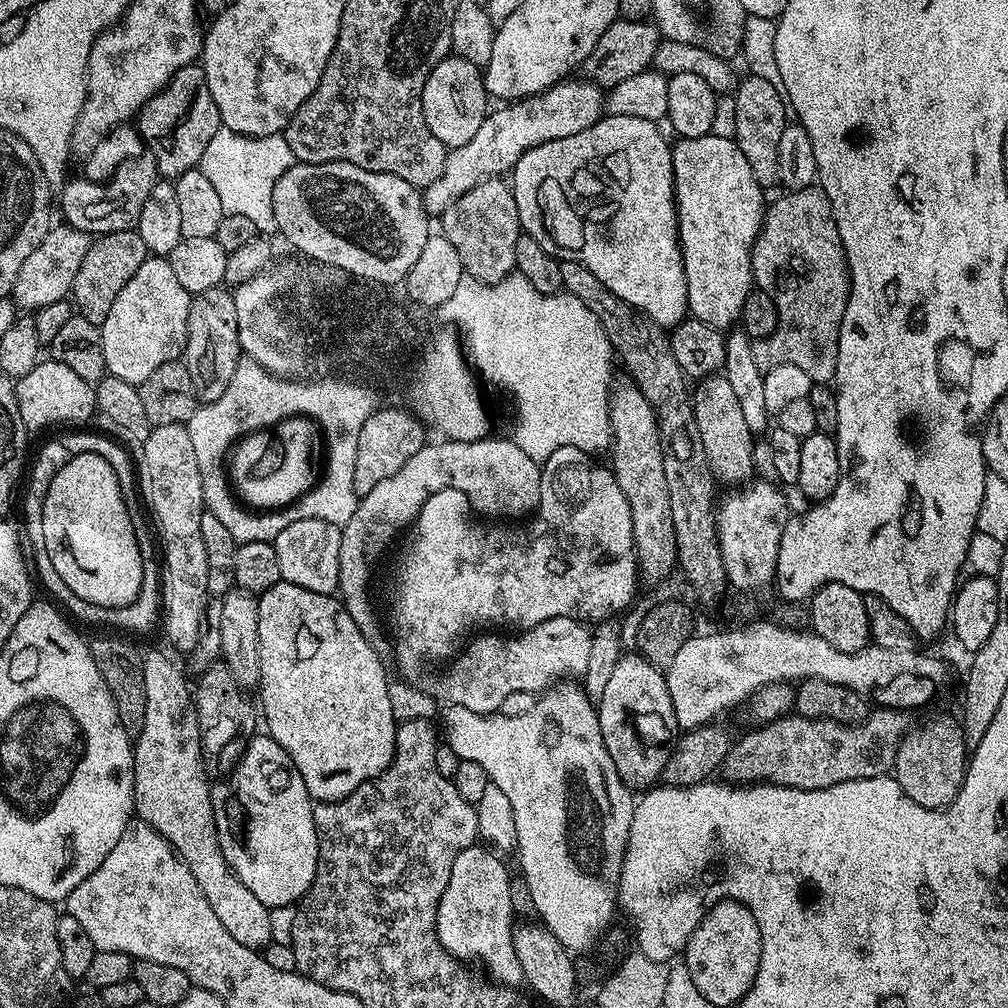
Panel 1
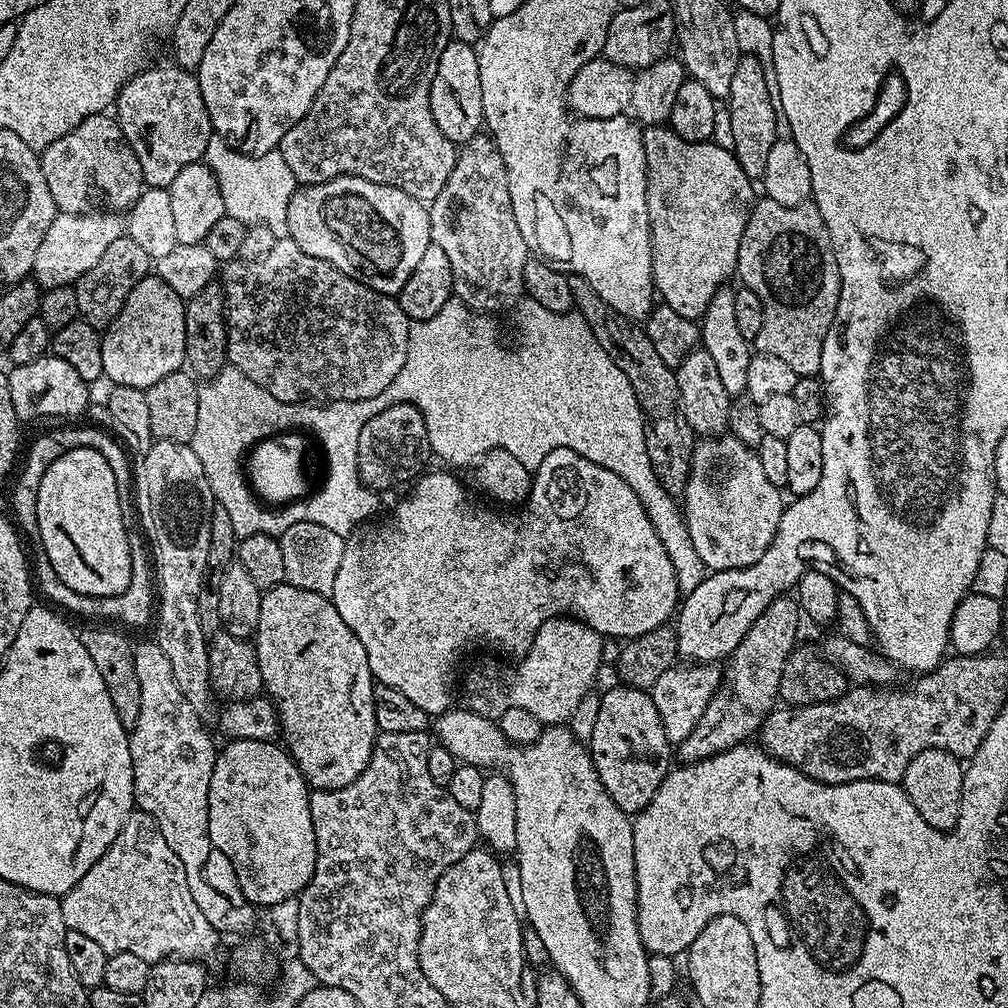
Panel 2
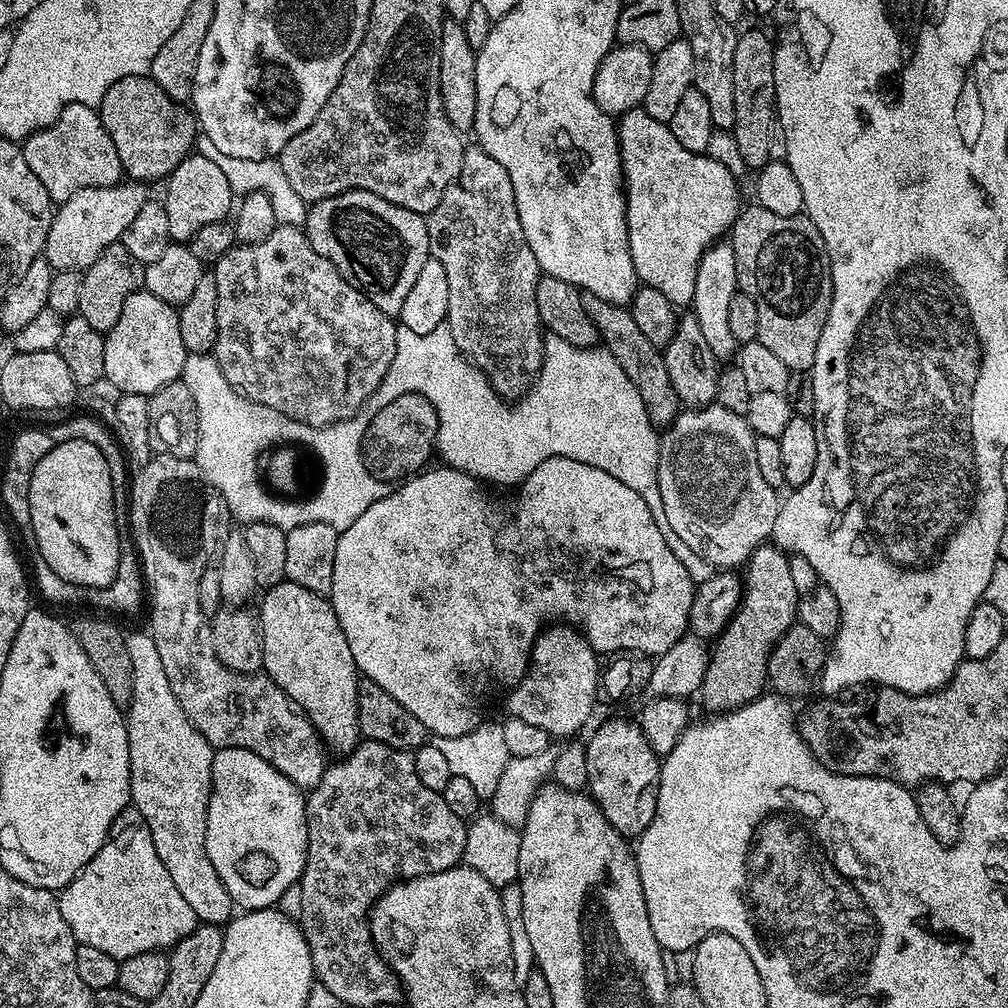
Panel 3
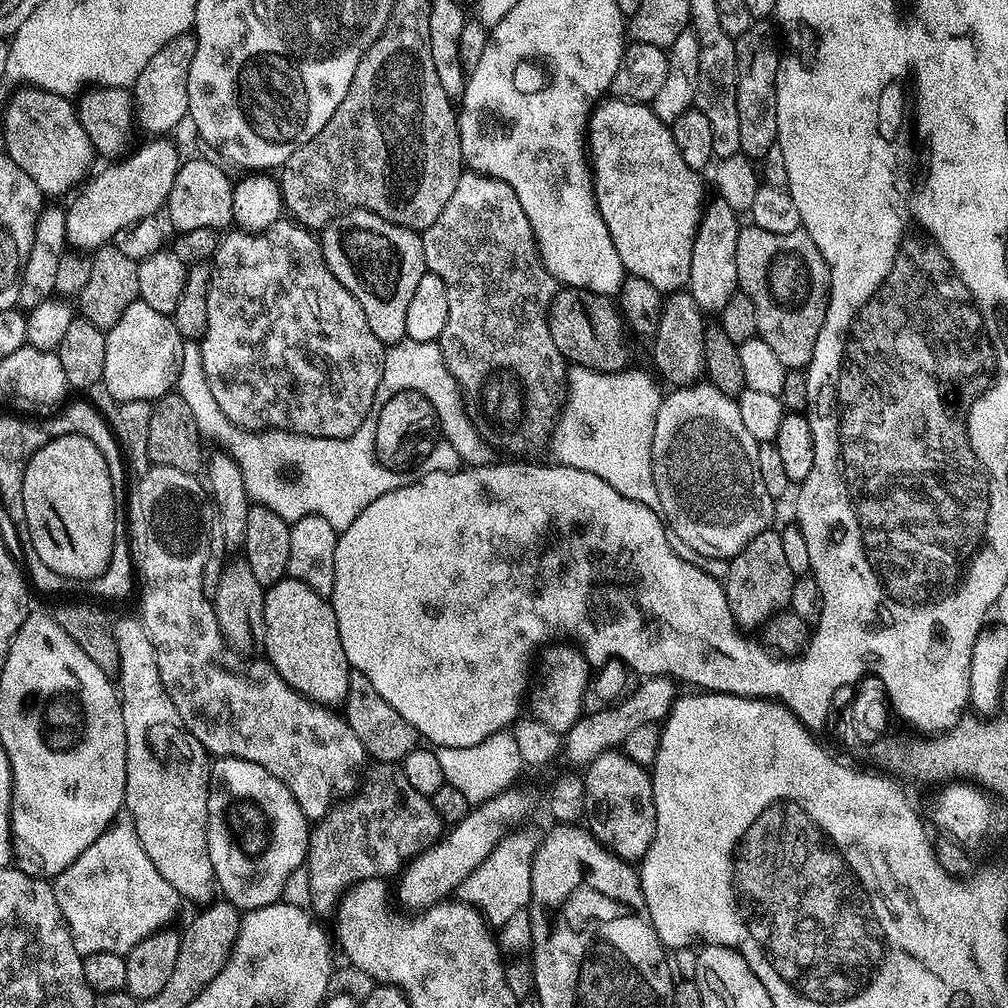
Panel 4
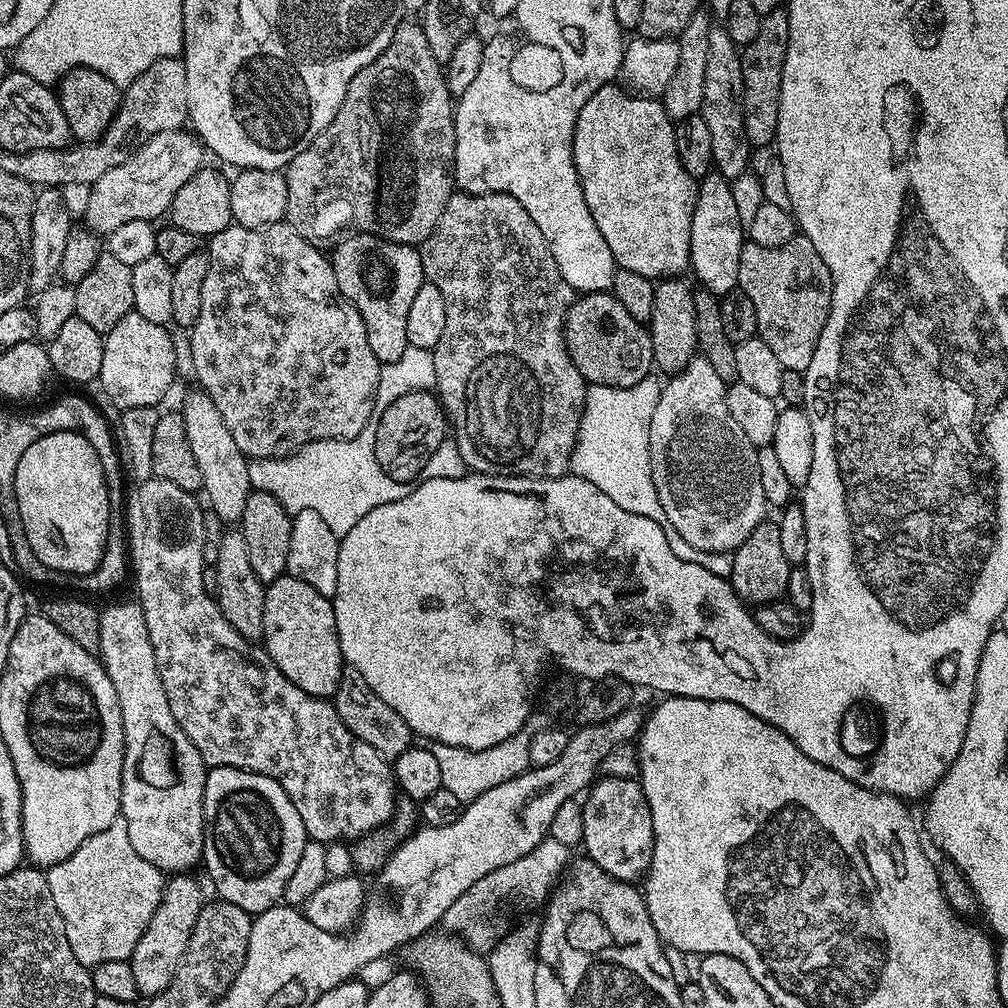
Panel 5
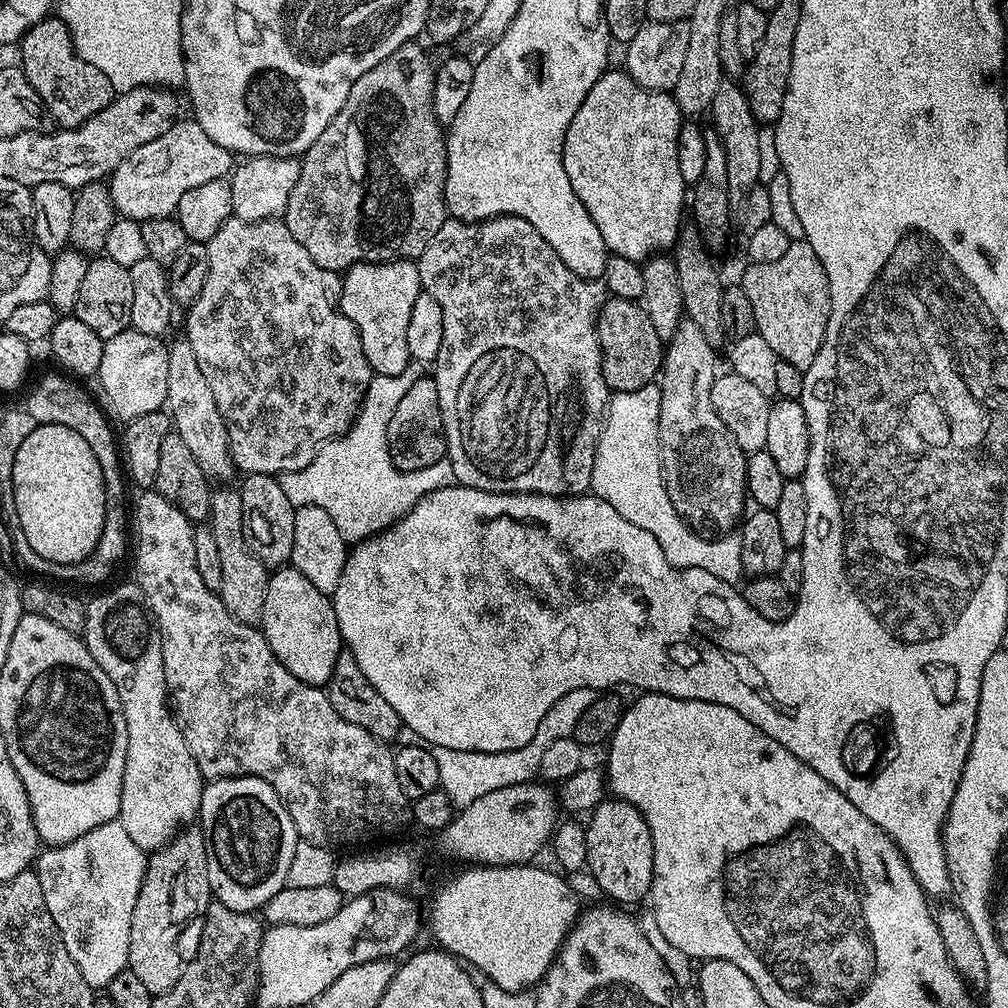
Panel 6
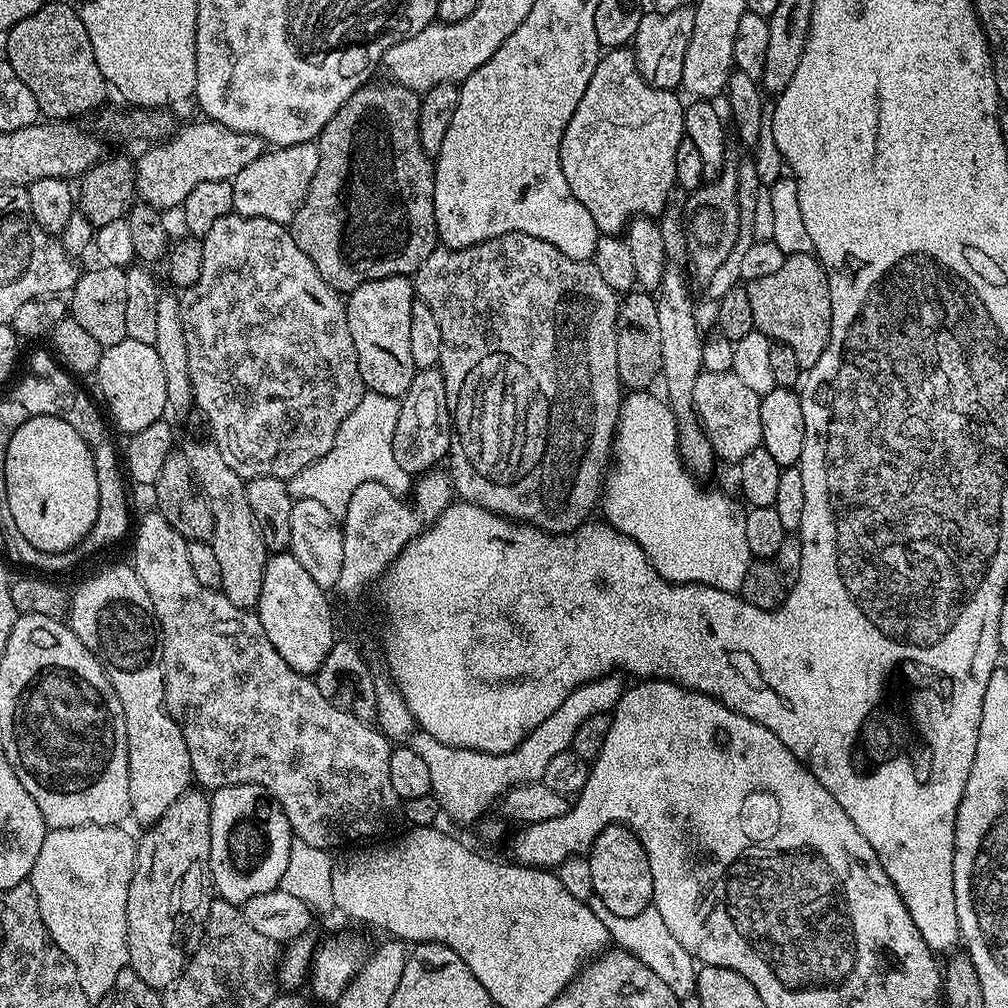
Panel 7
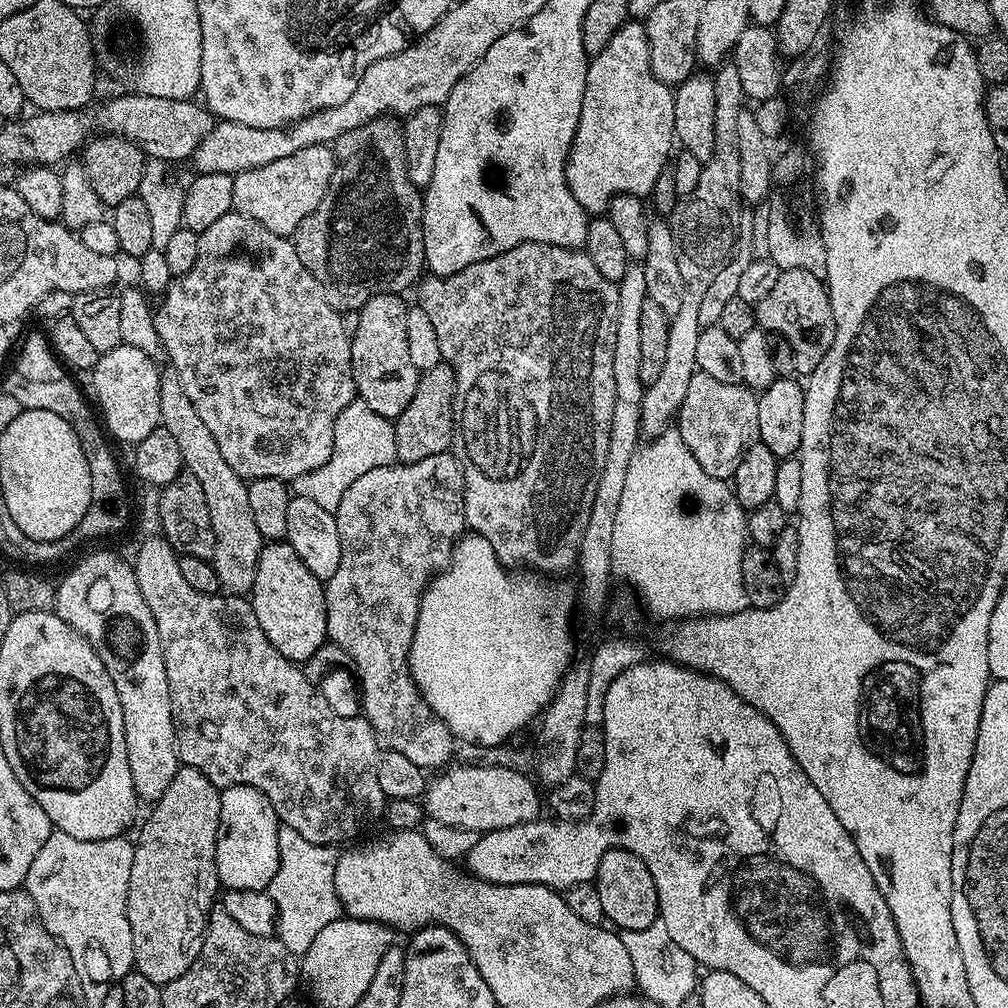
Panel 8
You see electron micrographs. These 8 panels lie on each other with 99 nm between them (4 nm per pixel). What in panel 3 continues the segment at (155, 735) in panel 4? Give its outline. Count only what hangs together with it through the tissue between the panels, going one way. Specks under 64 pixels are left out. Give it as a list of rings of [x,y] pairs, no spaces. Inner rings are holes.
[[[128,632],[126,636],[126,651],[130,654],[130,662],[134,670],[134,694],[132,700],[128,703],[126,709],[126,723],[128,725],[128,745],[130,746],[130,790],[132,791],[131,807],[139,810],[144,819],[144,826],[150,830],[150,838],[154,842],[154,850],[158,854],[158,858],[162,858],[162,866],[166,866],[166,870],[170,874],[170,878],[174,882],[174,886],[178,886],[178,894],[182,894],[182,898],[186,898],[190,910],[194,910],[197,921],[200,924],[215,924],[217,926],[227,925],[228,921],[234,915],[234,905],[230,894],[226,890],[226,886],[218,878],[218,874],[214,870],[214,866],[210,863],[206,854],[206,818],[208,817],[208,803],[210,802],[210,794],[212,793],[212,757],[214,749],[211,744],[206,742],[206,738],[202,738],[202,734],[190,722],[190,718],[182,710],[182,706],[178,702],[178,698],[174,698],[174,694],[170,690],[170,682],[166,679],[166,670],[162,666],[162,657],[158,655],[158,646],[154,646],[154,638],[147,632]]]

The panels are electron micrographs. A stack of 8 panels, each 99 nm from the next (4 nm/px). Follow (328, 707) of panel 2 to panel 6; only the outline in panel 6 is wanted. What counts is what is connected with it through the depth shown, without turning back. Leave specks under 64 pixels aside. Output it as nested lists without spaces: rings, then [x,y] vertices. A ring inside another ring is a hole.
[[[281,566],[269,575],[266,606],[262,606],[259,627],[278,662],[294,678],[317,686],[329,683],[342,649],[338,618],[330,597],[317,590],[306,574],[291,566]]]

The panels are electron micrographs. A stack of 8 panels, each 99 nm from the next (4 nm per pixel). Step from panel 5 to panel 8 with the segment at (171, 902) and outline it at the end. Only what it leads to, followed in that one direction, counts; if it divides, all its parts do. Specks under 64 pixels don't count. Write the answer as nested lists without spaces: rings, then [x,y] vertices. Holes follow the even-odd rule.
[[[187,766],[180,767],[174,774],[174,782],[170,782],[166,794],[162,794],[162,798],[151,805],[152,813],[149,814],[148,821],[141,826],[140,837],[135,837],[134,840],[134,862],[130,866],[130,886],[128,887],[128,917],[130,918],[130,934],[134,938],[134,968],[135,971],[146,974],[146,978],[150,978],[150,982],[161,986],[174,982],[174,978],[182,978],[182,974],[186,974],[186,970],[190,970],[190,966],[196,961],[202,950],[204,930],[208,926],[208,912],[206,907],[204,908],[203,902],[200,901],[200,892],[204,892],[206,899],[212,900],[216,896],[216,888],[218,889],[216,831],[222,814],[220,794],[221,789],[216,788],[214,782],[210,782],[210,778],[206,778],[206,774],[202,774],[202,770],[194,770]]]

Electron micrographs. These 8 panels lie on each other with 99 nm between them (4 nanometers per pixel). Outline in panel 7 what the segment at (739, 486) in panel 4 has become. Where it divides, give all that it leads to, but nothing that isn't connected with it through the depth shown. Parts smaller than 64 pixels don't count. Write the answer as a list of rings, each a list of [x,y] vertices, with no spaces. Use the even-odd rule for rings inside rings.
[[[669,266],[662,274],[662,282],[656,289],[656,305],[658,306],[658,326],[662,329],[662,385],[668,393],[666,399],[676,415],[676,433],[680,447],[680,459],[685,468],[697,477],[703,478],[712,468],[714,453],[708,436],[696,419],[696,409],[692,406],[694,398],[694,382],[698,382],[703,369],[702,348],[704,341],[700,328],[696,325],[696,316],[692,313],[692,296],[688,286],[680,274],[679,267]]]

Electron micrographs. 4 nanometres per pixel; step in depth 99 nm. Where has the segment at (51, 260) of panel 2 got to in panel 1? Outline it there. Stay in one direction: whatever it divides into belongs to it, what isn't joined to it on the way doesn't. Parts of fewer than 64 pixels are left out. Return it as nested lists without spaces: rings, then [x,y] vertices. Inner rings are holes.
[[[53,226],[48,229],[46,238],[22,262],[22,270],[12,287],[11,299],[21,309],[35,310],[42,306],[50,306],[50,302],[58,302],[65,299],[71,293],[74,274],[78,274],[82,267],[82,258],[86,258],[86,252],[90,250],[93,237],[87,232],[67,226]]]

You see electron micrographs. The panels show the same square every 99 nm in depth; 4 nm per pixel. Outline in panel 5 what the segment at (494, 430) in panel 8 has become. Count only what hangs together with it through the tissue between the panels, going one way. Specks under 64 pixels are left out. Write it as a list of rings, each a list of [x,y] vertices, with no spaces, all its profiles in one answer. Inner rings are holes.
[[[487,192],[481,196],[453,194],[446,202],[446,210],[442,210],[442,218],[434,226],[434,230],[424,240],[419,249],[427,283],[438,286],[442,290],[442,299],[446,301],[446,327],[442,329],[442,338],[438,338],[438,346],[431,349],[434,358],[434,372],[438,399],[446,413],[447,423],[456,431],[456,448],[460,451],[460,460],[465,469],[476,474],[507,474],[510,476],[562,476],[569,471],[572,463],[572,451],[578,438],[580,423],[584,417],[584,399],[589,385],[574,364],[568,347],[564,341],[564,330],[568,323],[568,311],[572,308],[574,289],[566,278],[562,278],[562,270],[558,270],[558,262],[554,262],[554,254],[550,254],[550,246],[546,238],[542,238],[542,230],[526,214],[526,206],[518,202],[518,198],[510,198],[510,194]]]

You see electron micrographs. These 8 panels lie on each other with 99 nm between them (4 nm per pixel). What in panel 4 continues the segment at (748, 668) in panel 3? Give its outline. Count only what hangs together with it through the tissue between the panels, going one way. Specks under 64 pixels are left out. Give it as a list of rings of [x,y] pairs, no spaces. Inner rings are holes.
[[[769,530],[751,540],[737,556],[728,561],[728,573],[722,581],[724,597],[730,606],[730,614],[736,620],[737,628],[763,629],[771,616],[785,611],[790,605],[790,590],[796,577],[786,563],[779,531]]]

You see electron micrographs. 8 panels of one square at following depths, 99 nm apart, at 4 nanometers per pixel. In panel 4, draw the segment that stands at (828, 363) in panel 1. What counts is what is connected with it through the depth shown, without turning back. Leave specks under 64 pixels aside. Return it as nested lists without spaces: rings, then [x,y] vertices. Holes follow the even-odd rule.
[[[755,226],[741,227],[738,234],[738,250],[736,251],[739,291],[746,293],[750,302],[754,302],[754,310],[758,314],[756,331],[759,339],[774,350],[774,354],[789,370],[804,370],[812,361],[814,342],[818,342],[818,334],[822,330],[822,322],[826,322],[828,309],[828,264],[822,258],[818,246],[814,246],[814,238],[803,230],[786,234],[771,233]]]

